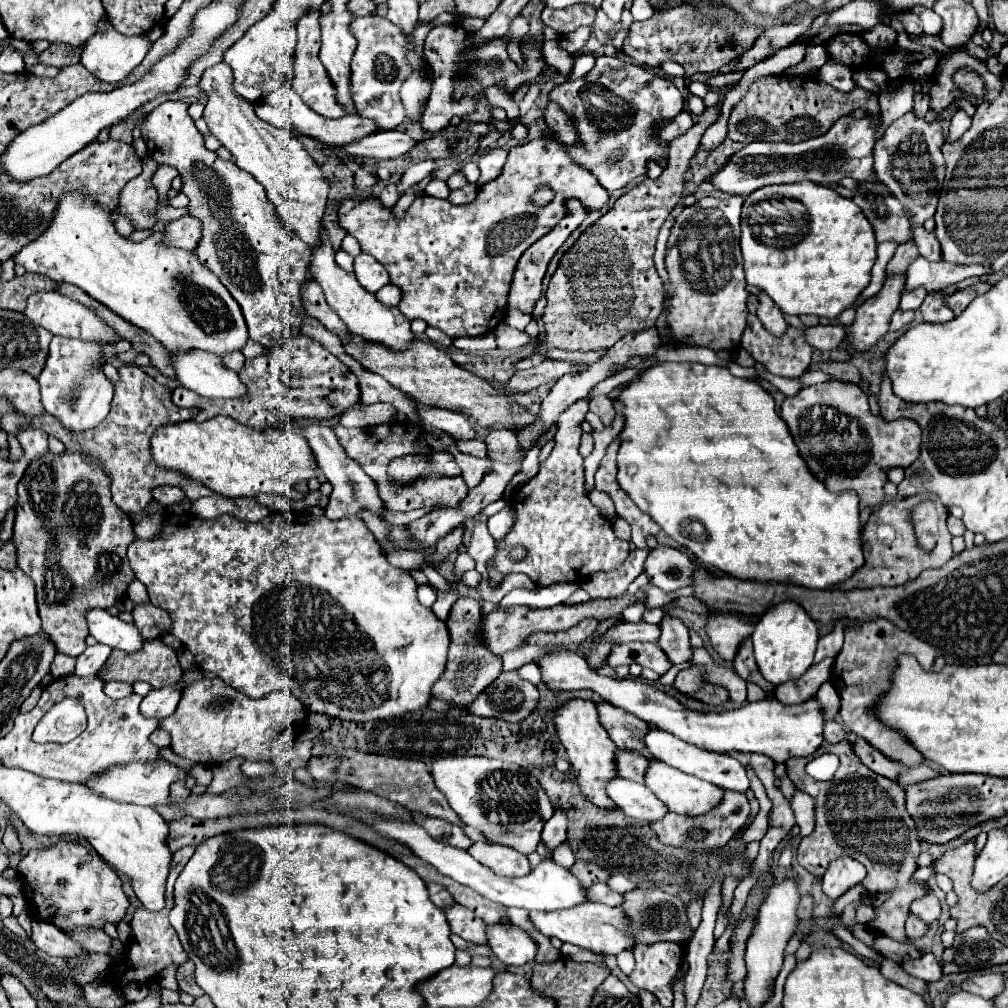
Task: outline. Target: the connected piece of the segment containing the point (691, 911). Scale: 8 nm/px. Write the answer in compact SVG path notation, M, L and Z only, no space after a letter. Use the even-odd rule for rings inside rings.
M695 900L693 904L687 906L687 916L689 916L691 928L697 928L699 922L701 922L701 902L699 900Z

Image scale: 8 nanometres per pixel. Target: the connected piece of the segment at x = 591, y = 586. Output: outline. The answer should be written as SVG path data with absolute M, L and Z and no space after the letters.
M647 547L631 550L621 568L613 572L597 572L589 576L581 586L591 598L619 598L627 592L629 584L641 574L648 556Z

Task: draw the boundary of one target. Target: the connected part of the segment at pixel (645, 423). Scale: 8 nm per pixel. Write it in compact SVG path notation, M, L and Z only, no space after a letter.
M665 362L665 364L659 364L659 366L655 366L655 368L649 368L649 370L643 372L637 380L629 382L629 386L621 392L619 400L615 400L615 410L621 412L621 414L625 414L625 428L623 428L623 432L621 432L621 448L619 448L619 454L617 454L617 466L619 466L617 480L619 480L619 486L631 496L631 500L633 500L643 512L649 512L649 516L661 526L661 530L663 530L667 536L671 536L673 540L677 540L683 548L687 548L691 554L695 554L703 564L709 564L709 566L713 566L713 568L717 568L717 570L721 570L721 572L727 572L729 576L739 578L739 580L759 580L759 582L787 582L787 580L789 580L789 582L793 582L793 584L801 584L801 586L813 588L813 590L835 588L837 584L849 580L849 576L853 576L853 574L861 568L861 564L865 564L863 546L861 546L863 524L861 524L861 520L859 520L859 498L857 498L857 494L855 494L853 490L849 490L849 492L839 492L839 494L837 494L837 492L829 492L829 490L825 488L825 484L823 484L821 480L817 480L817 478L811 474L811 470L807 468L805 460L799 456L799 450L797 450L797 446L795 446L795 442L793 442L793 436L791 436L791 432L789 432L785 420L781 420L781 416L777 414L773 398L771 398L757 382L747 380L747 378L737 378L737 376L733 376L727 368L721 368L721 366L705 366L705 364L689 364L689 362L685 362L685 364Z

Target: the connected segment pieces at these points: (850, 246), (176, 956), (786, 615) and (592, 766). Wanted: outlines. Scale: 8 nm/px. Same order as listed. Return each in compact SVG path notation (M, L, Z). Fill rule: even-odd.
M777 184L745 198L741 254L747 284L765 290L785 314L837 318L869 286L877 240L853 200L821 184Z
M185 846L181 850L177 850L173 854L173 864L171 864L171 874L167 878L167 906L161 910L161 912L149 912L145 908L139 908L135 910L133 914L133 920L131 920L131 926L133 926L133 942L129 942L129 948L127 948L127 956L123 962L115 964L113 966L113 980L117 980L121 986L127 986L131 982L149 982L149 978L157 978L157 974L169 966L169 964L183 964L187 960L187 954L179 942L179 936L177 932L173 930L173 926L169 924L169 912L171 908L175 906L175 900L173 900L173 884L177 880L177 876L181 874L181 870L185 868L185 864L189 862L189 858L193 856L197 846Z
M781 602L777 604L777 608L769 608L765 616L761 616L751 640L759 672L767 682L779 686L789 680L801 678L809 670L809 666L813 664L819 634L817 624L807 616L807 612L801 612L801 608L797 608L797 604L793 602Z
M569 700L565 706L557 708L553 714L555 714L557 736L561 744L567 748L567 754L569 754L569 760L575 770L575 778L583 796L599 808L615 810L617 804L609 800L609 796L605 794L605 784L617 778L617 762L615 762L617 746L611 742L609 734L601 726L597 706L589 700Z

